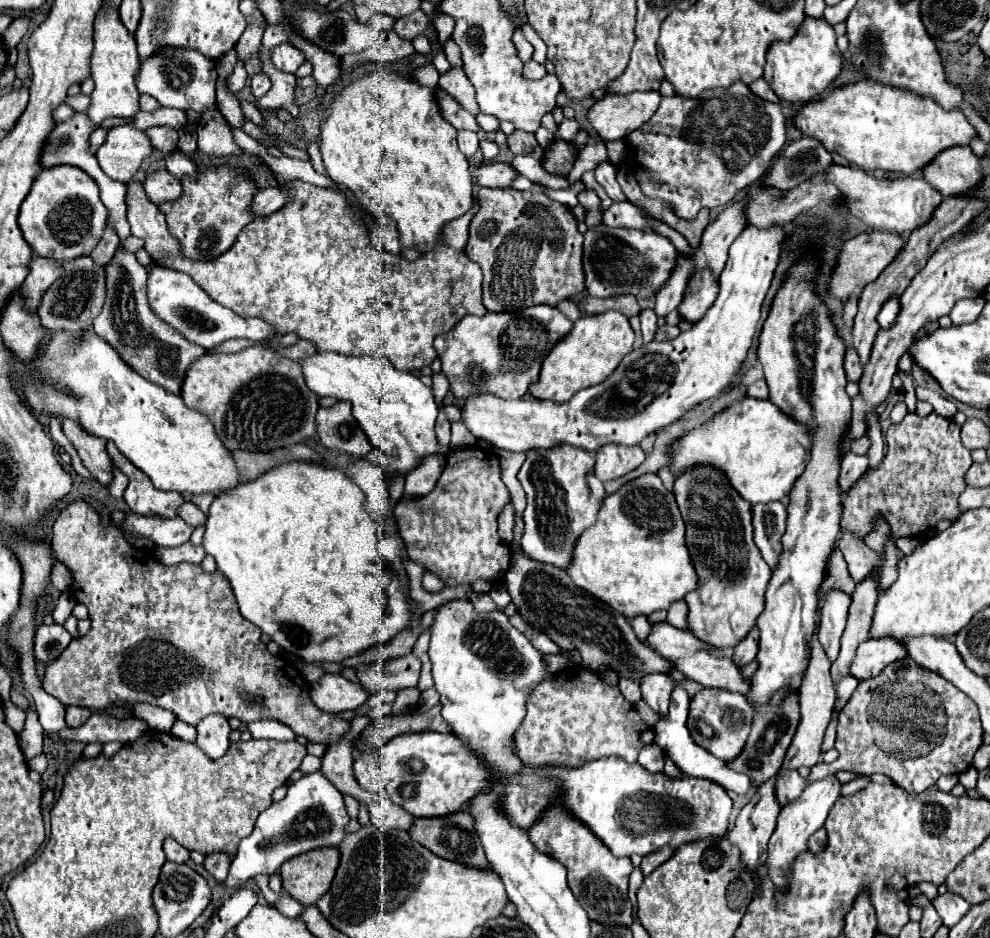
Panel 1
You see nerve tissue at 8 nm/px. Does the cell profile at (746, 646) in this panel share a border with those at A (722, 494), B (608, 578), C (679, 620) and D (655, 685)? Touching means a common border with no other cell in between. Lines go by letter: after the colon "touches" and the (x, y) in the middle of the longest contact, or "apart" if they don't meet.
A: touches (744, 637)
B: apart
C: apart
D: apart

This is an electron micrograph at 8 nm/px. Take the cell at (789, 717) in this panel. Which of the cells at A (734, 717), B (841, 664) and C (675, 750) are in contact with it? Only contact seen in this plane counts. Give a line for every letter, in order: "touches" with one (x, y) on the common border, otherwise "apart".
A: touches (746, 739)
B: apart
C: touches (740, 772)

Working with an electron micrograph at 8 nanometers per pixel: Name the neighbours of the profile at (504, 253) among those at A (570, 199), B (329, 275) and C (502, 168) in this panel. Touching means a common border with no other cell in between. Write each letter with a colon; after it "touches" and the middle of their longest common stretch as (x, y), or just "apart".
A: touches (554, 199)
B: touches (482, 277)
C: touches (495, 187)

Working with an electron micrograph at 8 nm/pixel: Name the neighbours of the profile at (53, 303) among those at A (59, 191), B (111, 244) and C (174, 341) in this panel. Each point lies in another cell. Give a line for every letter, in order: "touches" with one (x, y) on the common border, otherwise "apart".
A: touches (75, 257)
B: touches (95, 261)
C: touches (104, 297)

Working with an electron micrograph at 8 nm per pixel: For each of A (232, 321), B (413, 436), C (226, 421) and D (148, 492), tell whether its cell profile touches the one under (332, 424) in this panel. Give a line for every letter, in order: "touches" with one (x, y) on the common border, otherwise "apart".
A: apart
B: touches (356, 421)
C: touches (316, 423)
D: apart

